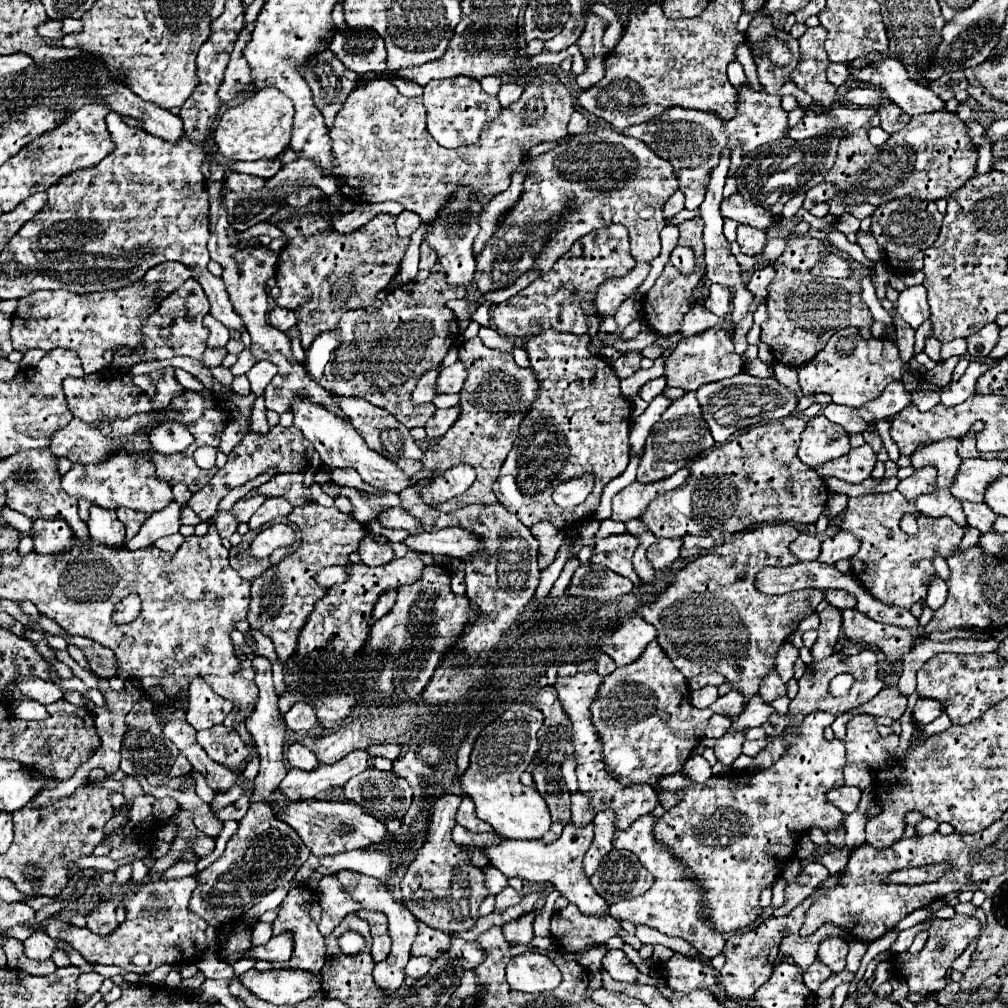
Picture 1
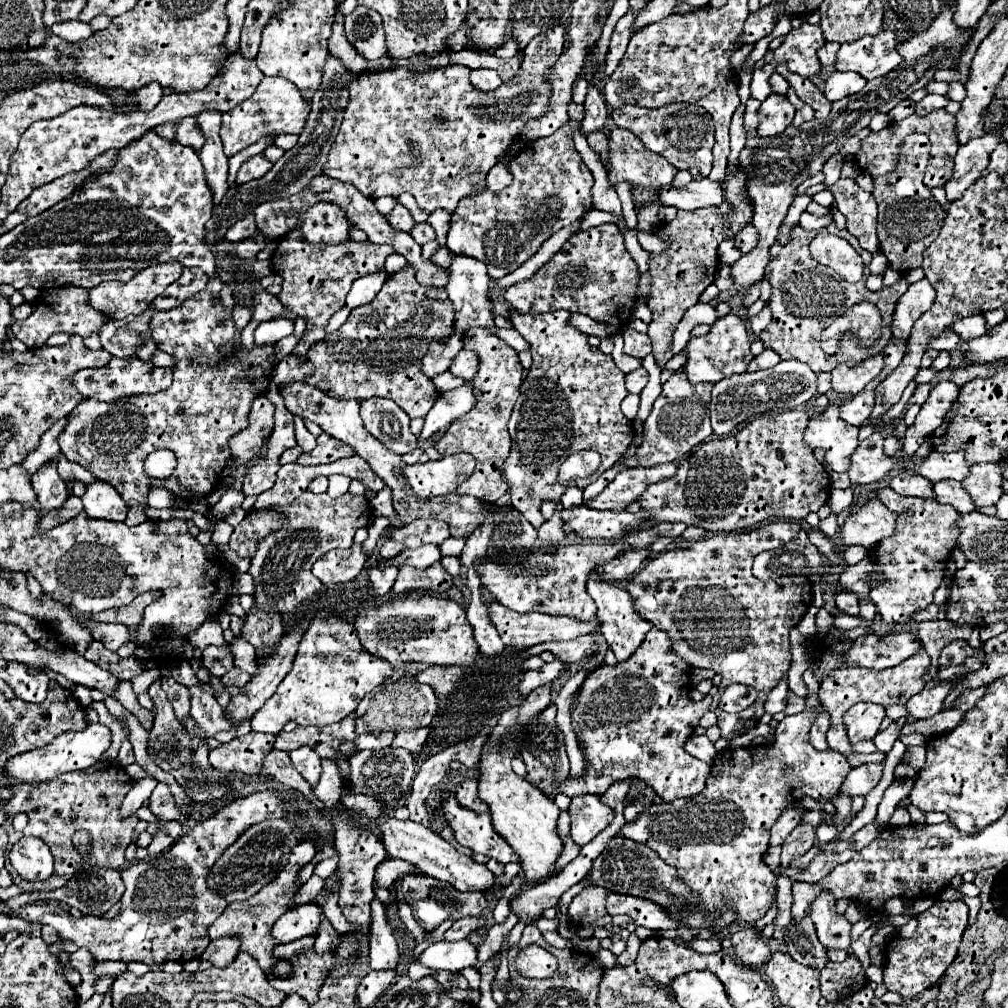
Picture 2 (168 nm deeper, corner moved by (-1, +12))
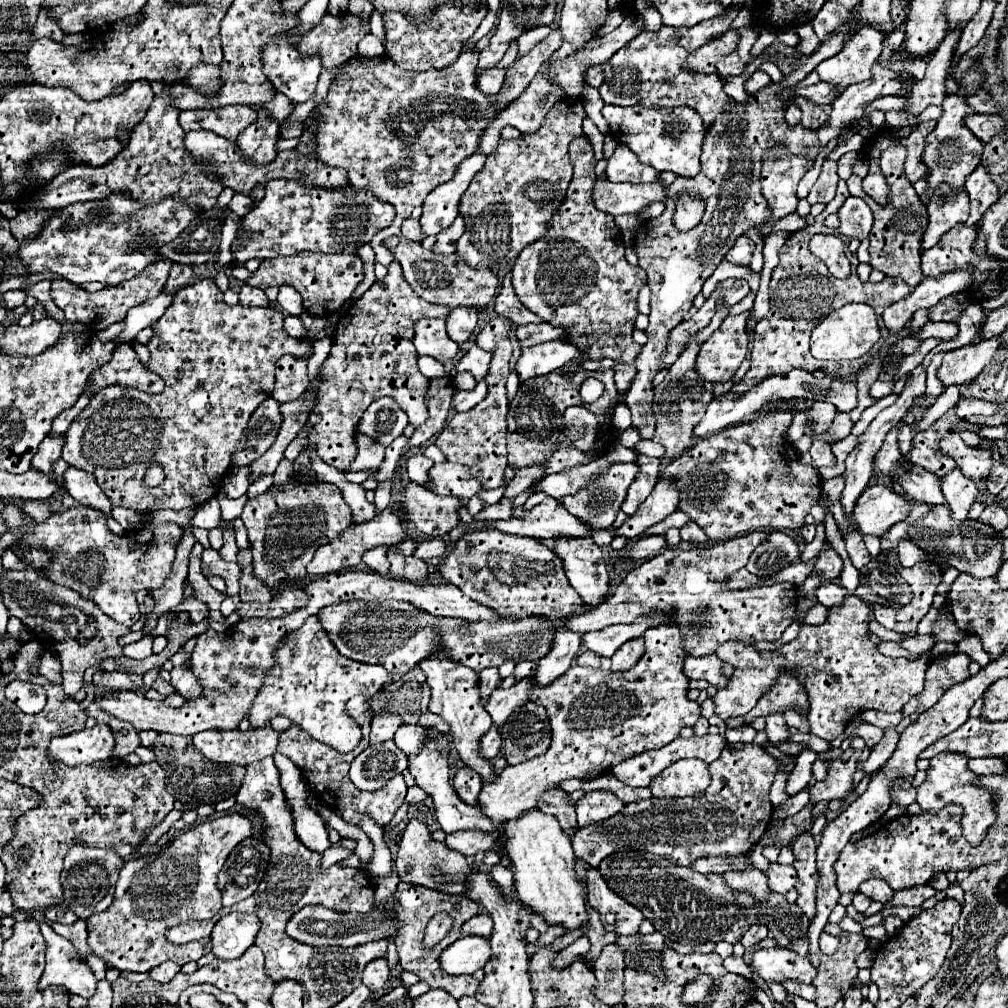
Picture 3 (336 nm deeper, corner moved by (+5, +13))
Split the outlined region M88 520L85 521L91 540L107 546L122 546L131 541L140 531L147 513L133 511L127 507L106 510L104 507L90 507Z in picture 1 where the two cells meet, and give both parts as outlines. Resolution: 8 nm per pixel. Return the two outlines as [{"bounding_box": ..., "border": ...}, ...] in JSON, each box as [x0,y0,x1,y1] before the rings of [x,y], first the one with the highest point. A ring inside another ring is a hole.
[{"bounding_box":[85,507,125,546],"border":[[[90,507],[88,520],[85,521],[91,540],[107,546],[122,546],[125,544],[124,524],[118,520],[116,510],[106,510],[104,507]]]},{"bounding_box":[116,507,149,542],"border":[[[118,507],[116,513],[118,520],[124,524],[126,542],[131,541],[137,535],[144,521],[149,518],[147,513],[133,511],[127,507]]]}]

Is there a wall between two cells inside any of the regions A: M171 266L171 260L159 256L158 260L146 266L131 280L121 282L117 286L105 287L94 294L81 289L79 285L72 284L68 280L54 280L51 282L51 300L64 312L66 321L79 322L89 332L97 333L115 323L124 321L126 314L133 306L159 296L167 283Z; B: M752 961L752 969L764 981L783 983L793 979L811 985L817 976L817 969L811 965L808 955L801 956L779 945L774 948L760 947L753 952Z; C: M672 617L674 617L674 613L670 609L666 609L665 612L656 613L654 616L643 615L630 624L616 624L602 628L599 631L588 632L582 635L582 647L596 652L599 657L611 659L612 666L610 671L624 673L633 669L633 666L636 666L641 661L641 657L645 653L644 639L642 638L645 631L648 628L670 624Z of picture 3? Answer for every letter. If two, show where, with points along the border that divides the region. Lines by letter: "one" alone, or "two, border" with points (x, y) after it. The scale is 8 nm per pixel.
A: one
B: one
C: two, border (641, 637), (635, 637), (622, 644), (609, 658)

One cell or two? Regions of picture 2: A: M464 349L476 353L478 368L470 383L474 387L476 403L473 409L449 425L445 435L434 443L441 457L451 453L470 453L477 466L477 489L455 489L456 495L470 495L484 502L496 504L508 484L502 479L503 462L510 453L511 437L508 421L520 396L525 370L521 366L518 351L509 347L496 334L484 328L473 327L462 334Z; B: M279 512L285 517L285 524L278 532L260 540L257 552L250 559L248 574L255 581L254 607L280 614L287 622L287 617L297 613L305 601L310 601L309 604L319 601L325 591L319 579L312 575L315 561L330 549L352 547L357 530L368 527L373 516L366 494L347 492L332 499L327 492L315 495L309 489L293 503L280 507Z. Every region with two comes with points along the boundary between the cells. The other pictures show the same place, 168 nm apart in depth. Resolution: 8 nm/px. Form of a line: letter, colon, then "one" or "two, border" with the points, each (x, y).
A: one
B: one

